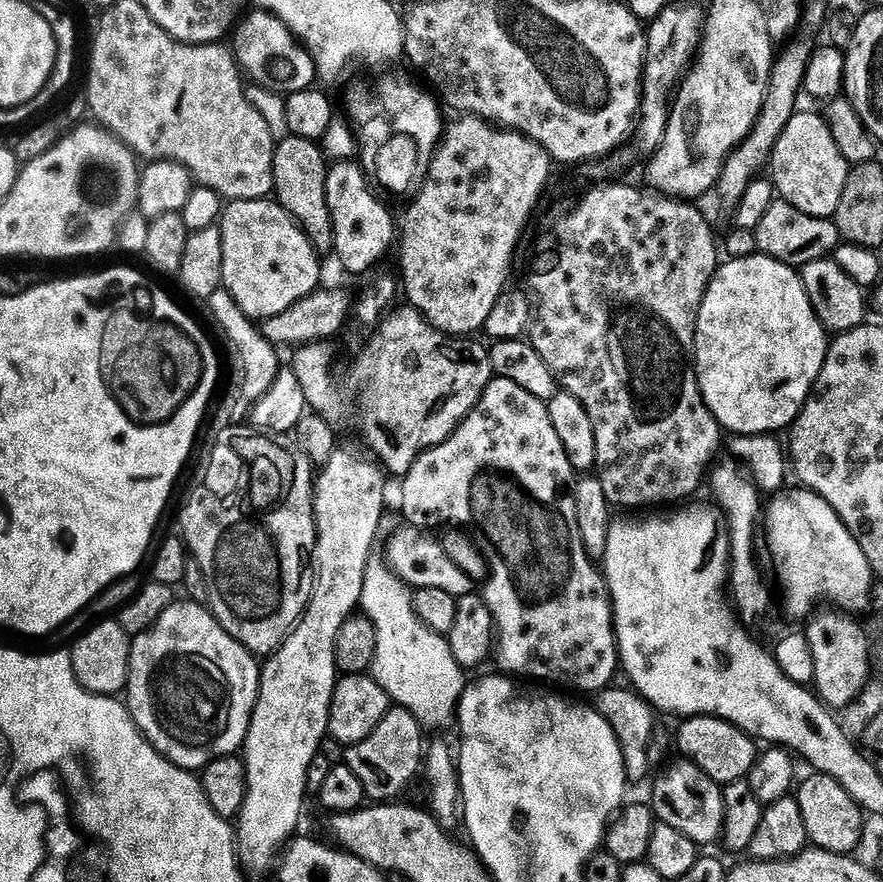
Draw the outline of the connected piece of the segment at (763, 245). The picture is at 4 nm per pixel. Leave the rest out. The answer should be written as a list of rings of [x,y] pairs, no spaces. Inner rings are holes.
[[[776,198],[769,210],[758,223],[755,229],[756,252],[761,256],[769,256],[783,264],[803,266],[831,257],[832,252],[839,244],[842,244],[842,237],[835,219],[826,216],[811,216],[804,214],[790,202]]]

